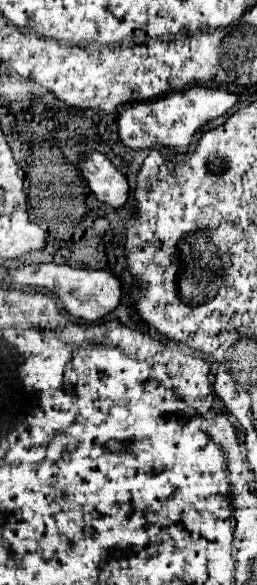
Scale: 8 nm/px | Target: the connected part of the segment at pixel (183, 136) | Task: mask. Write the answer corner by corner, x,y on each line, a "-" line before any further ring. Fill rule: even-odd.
192,87
180,93
168,93
160,99
138,101
138,103
126,105
124,111
118,113
118,135
122,143
130,149
144,149
144,147
152,149
156,145
166,145
186,153
192,135
214,117
226,113
239,98
239,94
232,93
228,89

